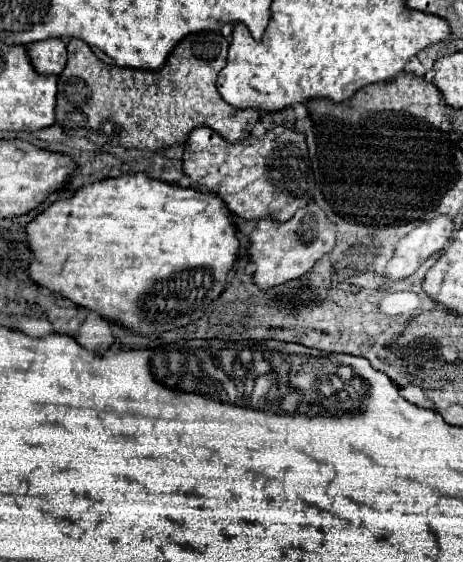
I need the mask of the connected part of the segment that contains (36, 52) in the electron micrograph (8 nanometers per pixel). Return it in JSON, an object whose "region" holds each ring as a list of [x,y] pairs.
{"region":[[[60,38],[32,42],[26,50],[40,74],[60,74],[66,66],[66,44]]]}

